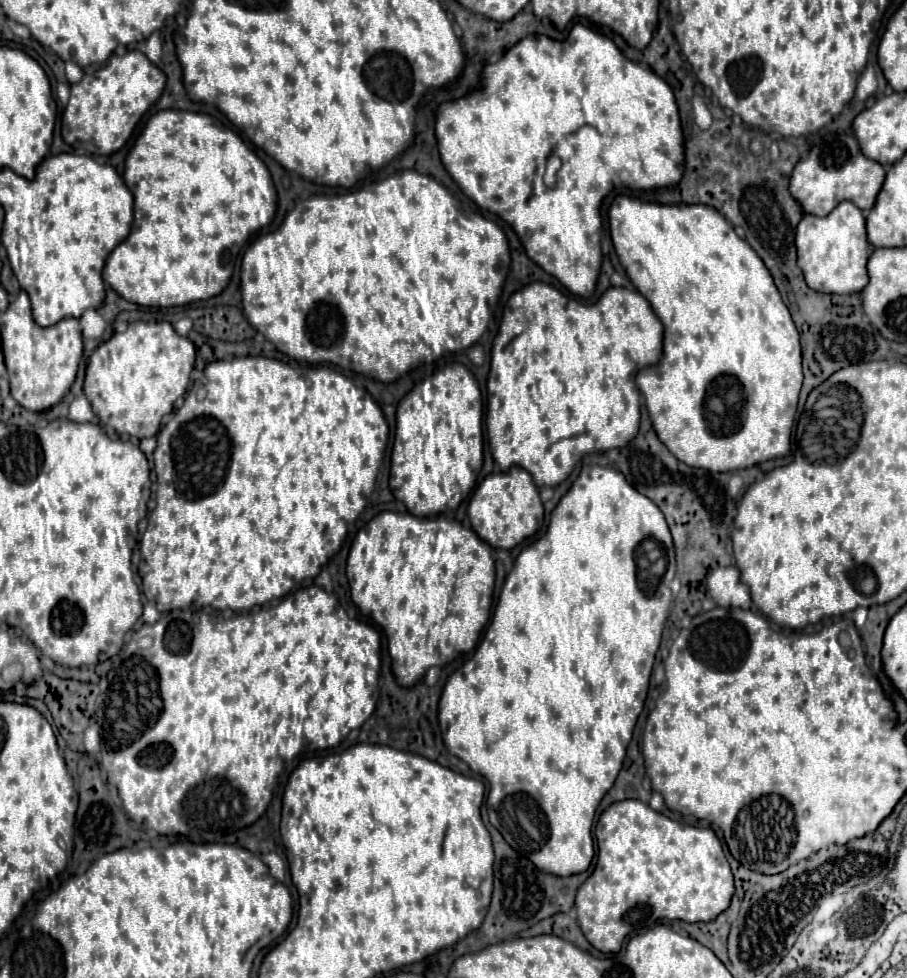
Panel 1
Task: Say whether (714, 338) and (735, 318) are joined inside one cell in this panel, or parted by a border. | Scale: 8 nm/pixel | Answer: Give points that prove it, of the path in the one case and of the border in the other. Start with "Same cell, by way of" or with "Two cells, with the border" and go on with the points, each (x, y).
Same cell, by way of (728, 333)

